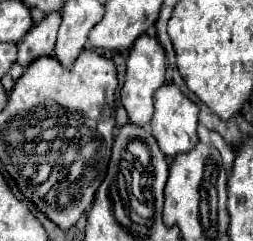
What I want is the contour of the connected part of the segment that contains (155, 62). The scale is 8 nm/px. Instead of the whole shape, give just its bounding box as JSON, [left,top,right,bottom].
[121,35,167,127]

